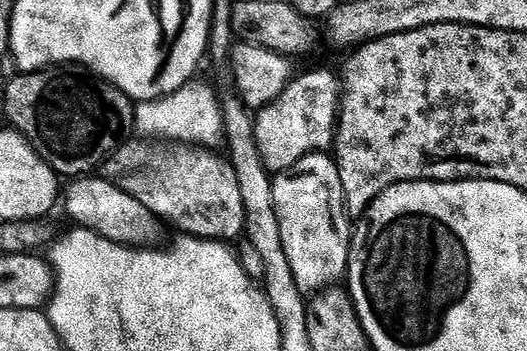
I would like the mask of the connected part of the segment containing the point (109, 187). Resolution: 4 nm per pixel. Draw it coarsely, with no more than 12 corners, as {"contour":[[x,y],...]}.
{"contour":[[102,176],[70,184],[78,227],[134,248],[156,243],[158,219]]}

